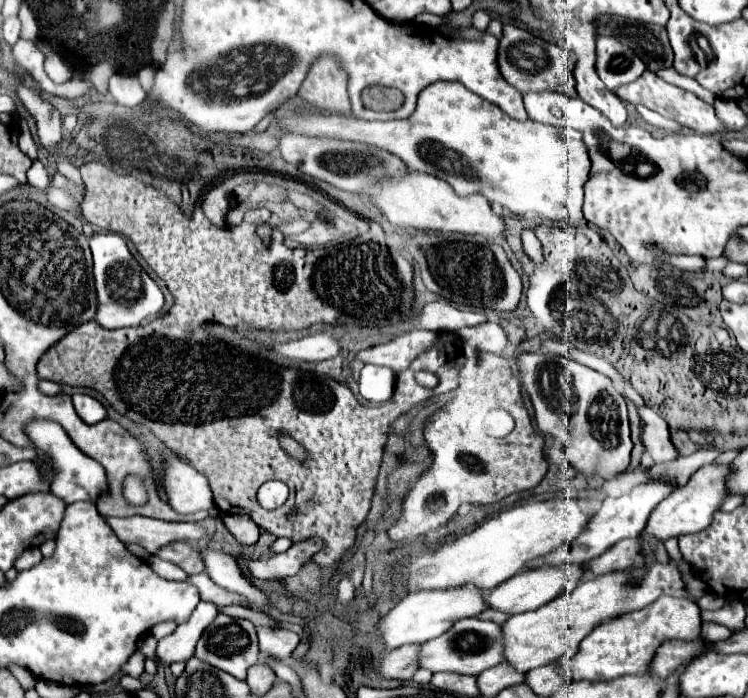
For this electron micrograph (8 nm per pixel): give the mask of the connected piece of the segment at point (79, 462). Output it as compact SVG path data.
M33 420L27 424L25 432L29 434L29 438L33 440L33 444L45 452L45 456L49 456L49 466L55 472L53 484L51 484L51 492L57 494L61 500L65 500L67 504L73 502L81 502L81 500L89 500L95 502L99 498L101 492L107 490L105 486L105 470L99 462L93 462L89 456L81 454L81 450L77 450L77 446L73 446L71 438L65 434L65 430L61 430L61 426L57 422L51 420Z

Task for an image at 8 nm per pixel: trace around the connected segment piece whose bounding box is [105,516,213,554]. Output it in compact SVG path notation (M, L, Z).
M145 516L105 518L105 520L123 544L139 544L151 554L155 554L161 546L167 546L169 542L179 540L197 544L199 540L213 538L207 528L193 522L163 522Z

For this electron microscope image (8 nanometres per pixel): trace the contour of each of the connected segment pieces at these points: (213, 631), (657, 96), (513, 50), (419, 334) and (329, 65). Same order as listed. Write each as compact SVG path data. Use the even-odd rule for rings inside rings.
M219 614L215 622L203 632L201 640L197 642L195 656L209 662L215 668L221 668L229 672L231 676L245 680L247 670L259 662L259 644L257 644L257 632L255 626L249 620L237 620L227 614Z
M645 70L641 74L641 78L637 78L635 82L627 84L627 86L621 86L615 90L615 94L623 100L623 102L629 102L629 104L643 104L645 108L649 110L655 110L659 112L661 116L665 118L671 118L675 122L679 122L681 126L685 128L691 128L693 132L697 134L719 134L719 132L727 132L725 124L715 116L715 110L711 104L703 102L701 98L697 98L695 94L683 90L683 88L677 88L673 84L667 84L663 78L659 78L655 72L651 70Z
M507 24L503 28L503 36L499 40L499 52L497 52L497 64L503 74L503 78L515 86L519 92L541 92L541 90L553 90L561 92L565 96L577 96L575 92L575 58L571 50L565 50L553 42L545 42L533 34L529 34L523 28ZM509 48L509 56L507 56Z
M413 330L413 332L407 332L399 338L395 338L389 344L361 350L357 354L357 358L363 360L365 364L387 366L393 372L401 372L403 368L409 368L409 364L415 360L417 354L431 348L433 342L437 342L437 334L433 334L429 330Z
M323 56L311 66L297 94L317 110L351 114L347 74L341 70L333 56Z

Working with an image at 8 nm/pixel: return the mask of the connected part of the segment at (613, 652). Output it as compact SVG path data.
M661 596L657 602L649 604L645 610L633 614L623 614L613 622L597 626L573 658L561 658L557 664L563 674L569 674L571 680L613 680L625 674L645 674L665 640L685 640L693 642L701 638L701 616L699 606L685 598Z

